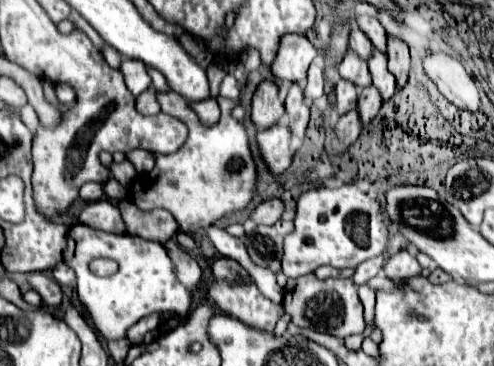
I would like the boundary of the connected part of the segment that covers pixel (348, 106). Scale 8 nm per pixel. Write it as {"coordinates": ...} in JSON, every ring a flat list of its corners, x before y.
{"coordinates":[[340,79,336,85,336,113,344,115,352,111,358,103,358,91,356,85,348,79]]}

